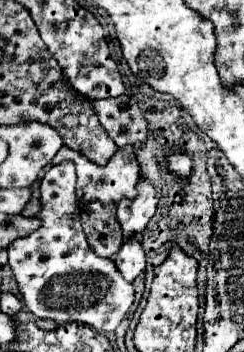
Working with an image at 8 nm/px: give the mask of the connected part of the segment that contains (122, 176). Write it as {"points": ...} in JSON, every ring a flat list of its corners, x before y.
{"points":[[66,146,60,148,56,158,68,158,76,164,76,172,78,172,76,196,78,196,80,206,86,206,94,200,98,200,102,204,110,204,110,202,118,204,120,200,134,200,136,198,136,184,140,180,140,166,138,166,136,156,134,156,132,150,116,150,116,154,110,158,110,162,106,166,90,164,86,156,82,156,76,150,70,150]]}

